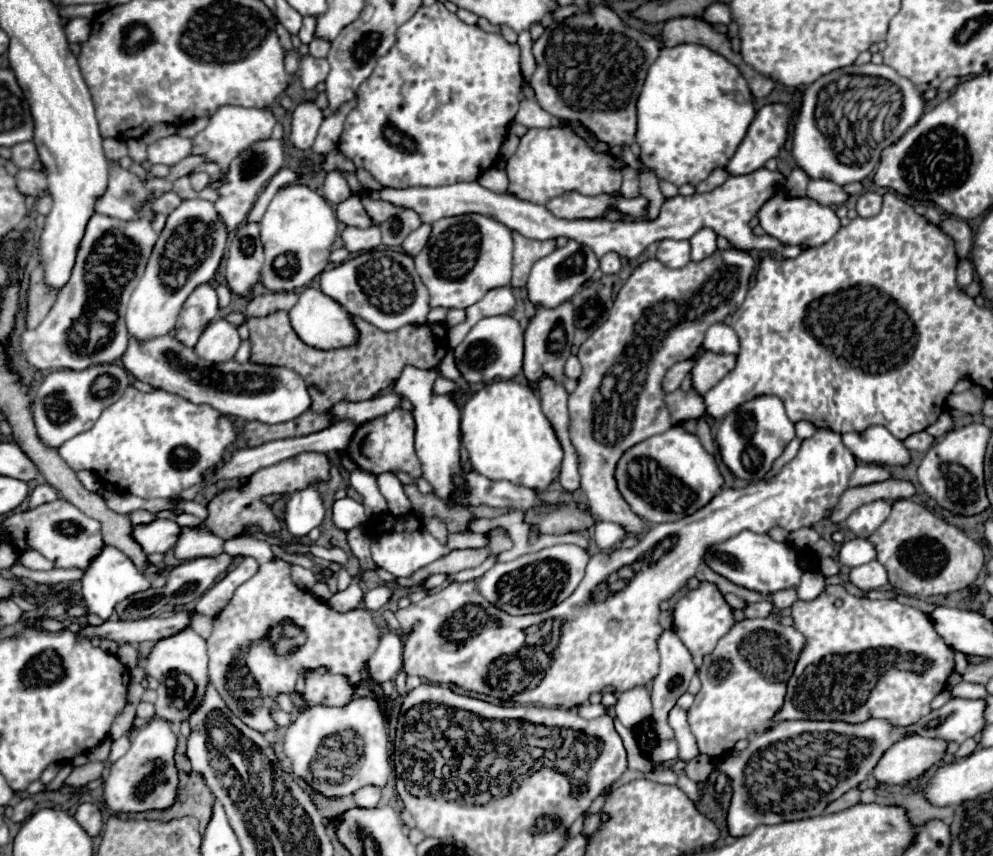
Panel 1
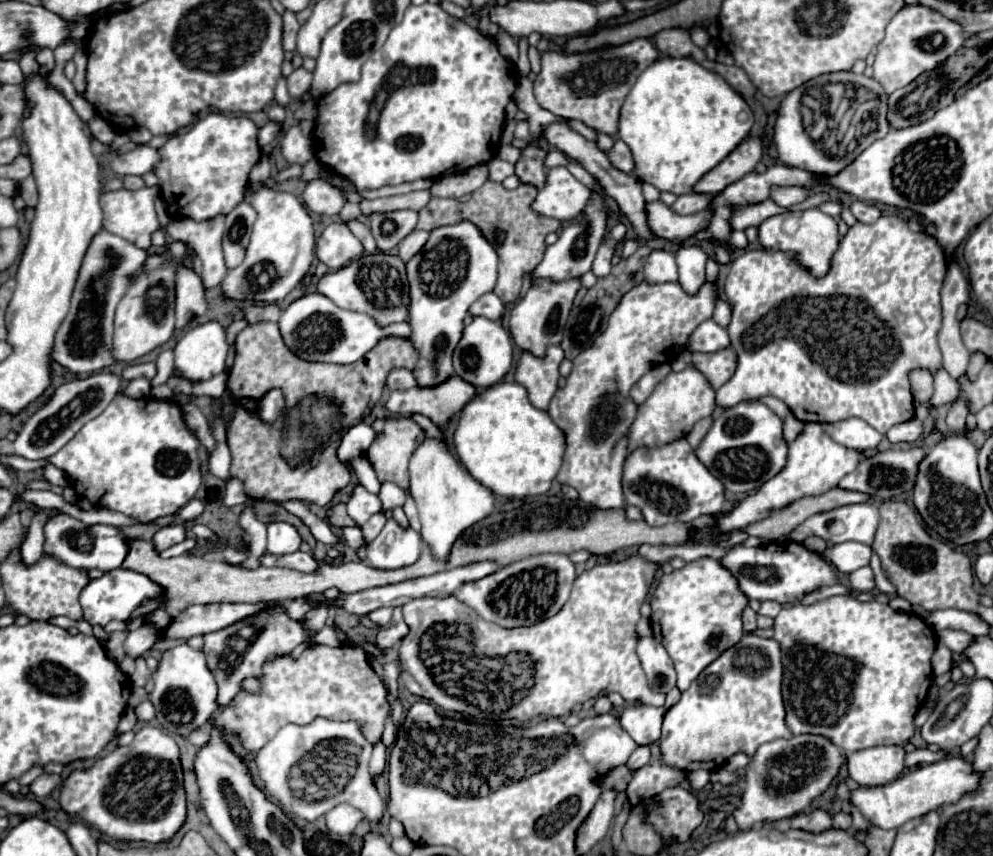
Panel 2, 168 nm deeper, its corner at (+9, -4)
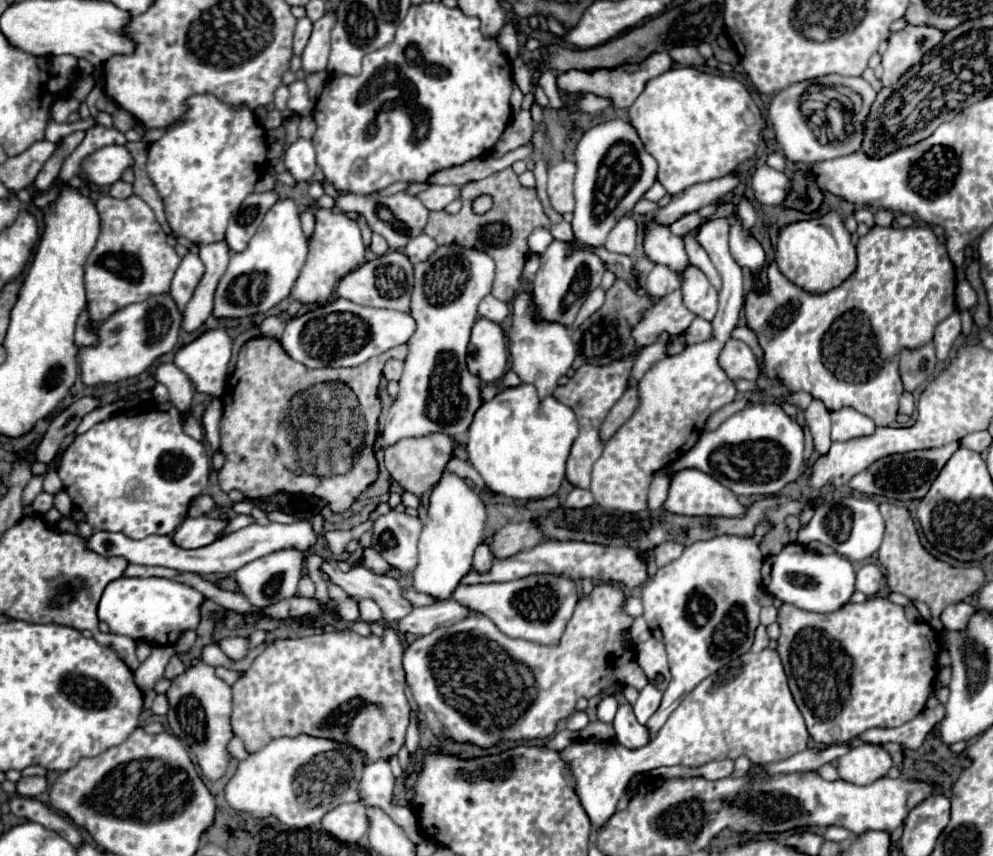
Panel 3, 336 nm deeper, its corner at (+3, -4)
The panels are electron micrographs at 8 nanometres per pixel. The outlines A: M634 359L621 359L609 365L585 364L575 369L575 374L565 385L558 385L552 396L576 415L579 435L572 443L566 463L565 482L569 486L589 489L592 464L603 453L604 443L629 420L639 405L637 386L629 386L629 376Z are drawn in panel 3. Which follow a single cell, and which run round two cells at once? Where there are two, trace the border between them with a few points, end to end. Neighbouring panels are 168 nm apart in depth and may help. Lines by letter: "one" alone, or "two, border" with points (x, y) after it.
A: two, border (628, 385), (600, 424), (598, 437), (604, 442)

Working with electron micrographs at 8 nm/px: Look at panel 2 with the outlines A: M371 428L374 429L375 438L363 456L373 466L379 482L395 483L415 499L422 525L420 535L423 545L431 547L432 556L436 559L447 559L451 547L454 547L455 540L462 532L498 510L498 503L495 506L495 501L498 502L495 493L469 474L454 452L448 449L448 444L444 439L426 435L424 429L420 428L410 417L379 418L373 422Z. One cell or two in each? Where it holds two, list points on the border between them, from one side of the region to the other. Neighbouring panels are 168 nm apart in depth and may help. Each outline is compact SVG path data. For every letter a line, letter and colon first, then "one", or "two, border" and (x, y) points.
A: two, border (425, 434), (414, 448), (408, 461), (409, 484), (407, 491)

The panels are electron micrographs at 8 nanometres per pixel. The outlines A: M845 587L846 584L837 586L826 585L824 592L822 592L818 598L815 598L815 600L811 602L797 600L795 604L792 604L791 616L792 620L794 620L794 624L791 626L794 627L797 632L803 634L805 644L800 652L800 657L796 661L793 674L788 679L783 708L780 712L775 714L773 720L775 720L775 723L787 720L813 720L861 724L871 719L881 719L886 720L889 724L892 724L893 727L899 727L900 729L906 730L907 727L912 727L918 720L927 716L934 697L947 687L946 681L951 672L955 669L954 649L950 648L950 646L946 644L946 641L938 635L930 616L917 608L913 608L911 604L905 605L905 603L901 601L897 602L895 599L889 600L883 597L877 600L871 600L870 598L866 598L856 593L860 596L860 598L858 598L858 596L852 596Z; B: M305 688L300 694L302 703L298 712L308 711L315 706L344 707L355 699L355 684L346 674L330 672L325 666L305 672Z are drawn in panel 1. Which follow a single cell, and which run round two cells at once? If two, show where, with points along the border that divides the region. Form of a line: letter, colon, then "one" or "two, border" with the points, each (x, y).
A: one
B: one

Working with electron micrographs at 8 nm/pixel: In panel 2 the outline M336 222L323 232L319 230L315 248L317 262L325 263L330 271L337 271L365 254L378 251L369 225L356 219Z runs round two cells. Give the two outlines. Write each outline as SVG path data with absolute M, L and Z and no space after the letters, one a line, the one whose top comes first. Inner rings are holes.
M356 219L347 220L344 224L364 244L365 254L376 253L378 251L375 238L373 238L369 225L363 224L363 222L359 222Z
M340 221L336 222L337 224L329 224L323 232L319 230L315 248L317 262L325 263L330 271L337 271L339 268L347 266L351 261L362 258L365 255L364 244L353 235L347 225Z

